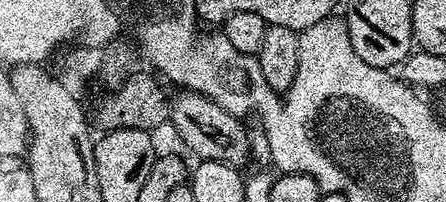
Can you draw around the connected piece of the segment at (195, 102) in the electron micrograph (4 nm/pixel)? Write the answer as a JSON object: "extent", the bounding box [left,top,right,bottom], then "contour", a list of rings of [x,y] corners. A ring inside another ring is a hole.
{"extent":[170,90,250,166],"contour":[[[180,90],[177,93],[177,96],[171,97],[170,100],[170,121],[185,149],[188,150],[189,148],[200,160],[213,160],[219,164],[231,164],[233,166],[249,163],[248,138],[250,132],[248,128],[244,129],[245,121],[241,117],[230,114],[222,106],[215,104],[211,96],[205,96],[203,92]]]}

